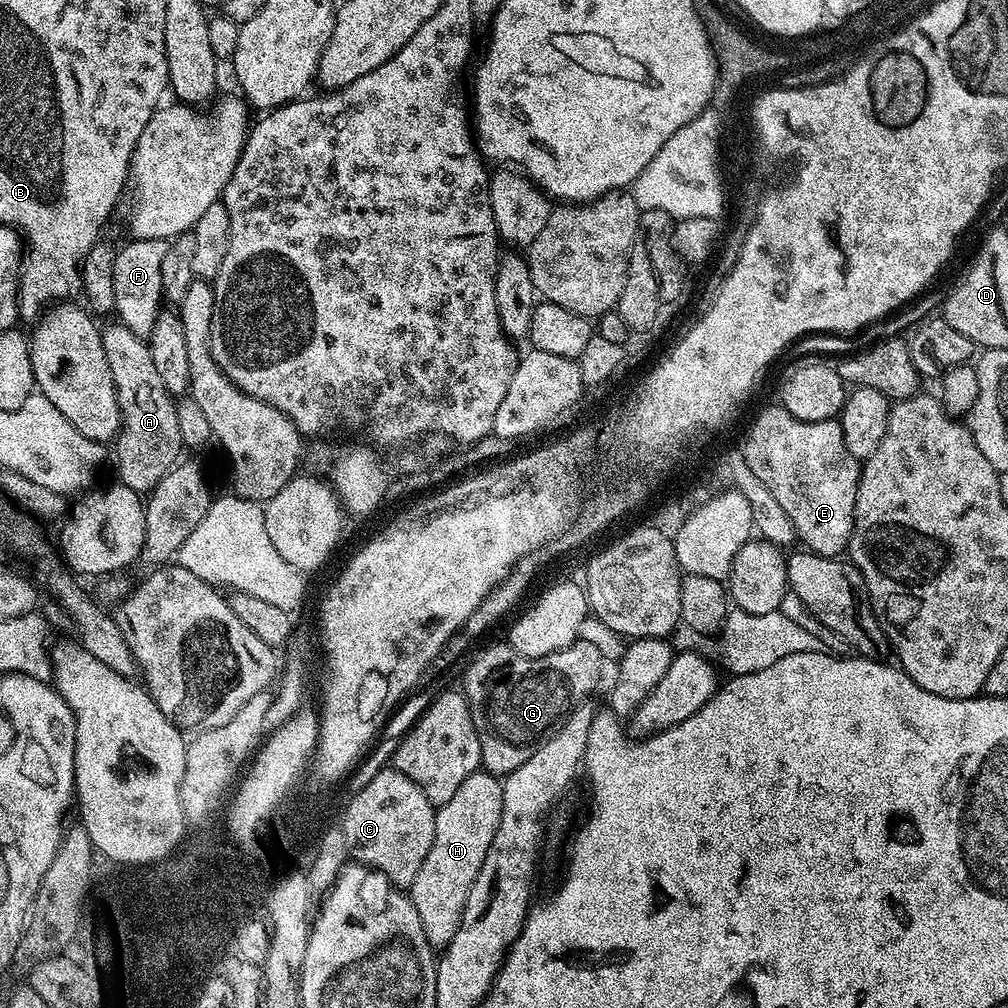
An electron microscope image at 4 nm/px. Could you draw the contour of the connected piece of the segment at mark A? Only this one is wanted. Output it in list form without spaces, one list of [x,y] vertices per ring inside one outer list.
[[[119,322],[105,323],[100,337],[110,362],[110,374],[114,378],[120,407],[120,434],[114,441],[116,468],[120,471],[118,480],[138,493],[147,494],[181,459],[176,404],[166,386],[162,386],[162,377],[154,366],[145,337],[134,334],[134,330]]]

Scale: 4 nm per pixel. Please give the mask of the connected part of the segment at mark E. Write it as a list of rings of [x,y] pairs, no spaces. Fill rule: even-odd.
[[[764,408],[748,428],[742,455],[758,482],[786,510],[786,518],[794,522],[797,539],[807,551],[839,557],[847,549],[856,521],[856,481],[862,464],[846,450],[839,419],[802,422],[785,408]]]

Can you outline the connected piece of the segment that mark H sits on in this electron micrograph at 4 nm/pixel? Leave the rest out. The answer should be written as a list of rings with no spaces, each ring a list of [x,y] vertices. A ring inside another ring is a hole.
[[[477,770],[466,778],[466,782],[462,782],[462,786],[458,786],[450,802],[436,808],[434,842],[410,889],[414,910],[418,910],[418,918],[422,918],[422,930],[433,949],[443,950],[450,938],[458,934],[470,886],[474,886],[474,880],[482,870],[486,850],[490,850],[494,830],[498,830],[498,818],[502,818],[501,781],[501,777]]]

